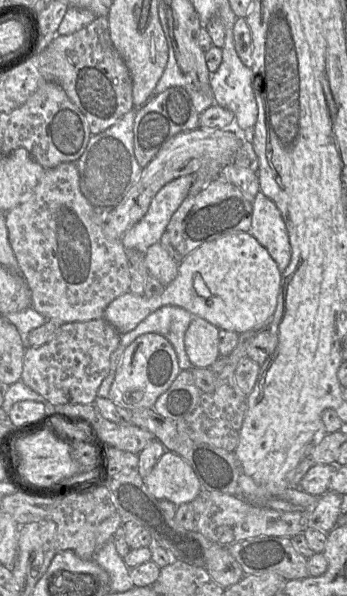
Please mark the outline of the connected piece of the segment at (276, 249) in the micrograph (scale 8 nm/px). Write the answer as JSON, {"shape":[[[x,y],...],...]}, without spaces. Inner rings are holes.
{"shape":[[[261,191],[252,203],[250,233],[267,249],[283,273],[292,255],[287,227],[275,203]]]}

